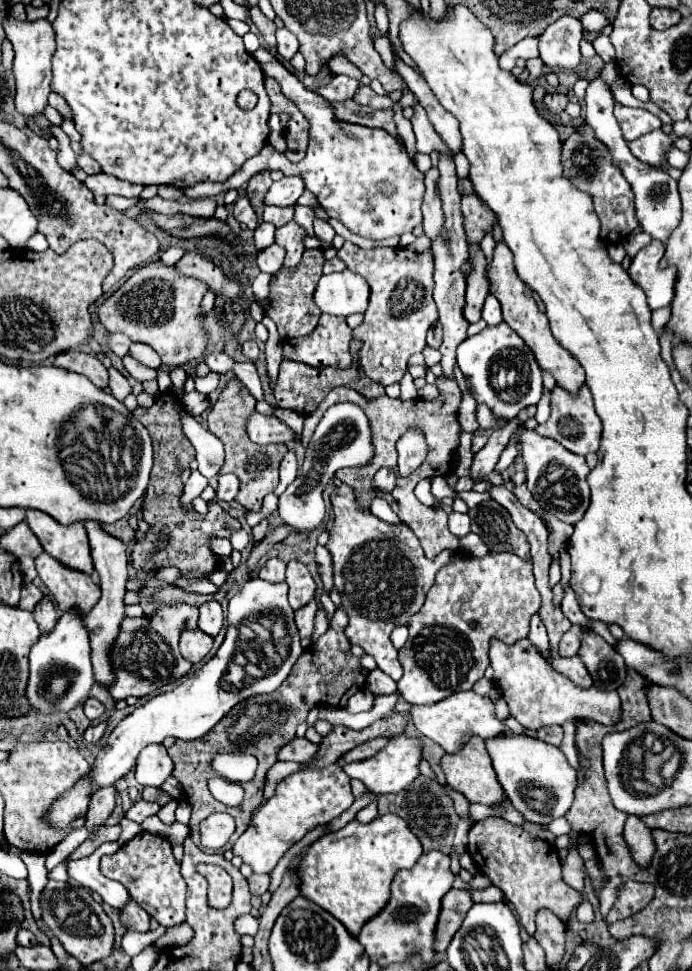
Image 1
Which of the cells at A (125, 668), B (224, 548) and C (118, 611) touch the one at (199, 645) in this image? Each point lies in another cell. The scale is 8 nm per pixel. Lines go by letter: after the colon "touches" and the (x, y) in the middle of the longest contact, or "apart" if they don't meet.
A: touches (179, 646)
B: apart
C: apart

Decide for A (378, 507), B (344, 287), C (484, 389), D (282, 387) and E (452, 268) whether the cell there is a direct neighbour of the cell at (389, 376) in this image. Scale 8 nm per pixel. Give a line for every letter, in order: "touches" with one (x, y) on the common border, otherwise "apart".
A: apart
B: touches (368, 285)
C: apart
D: touches (362, 366)
E: touches (434, 285)

